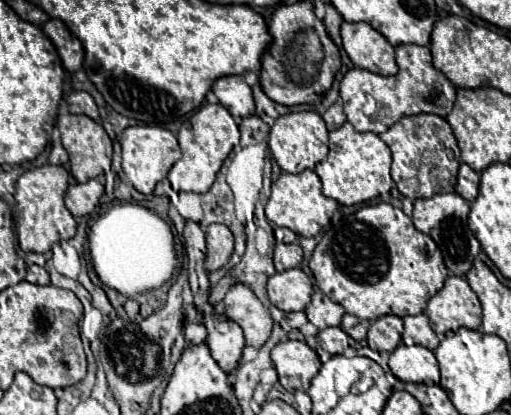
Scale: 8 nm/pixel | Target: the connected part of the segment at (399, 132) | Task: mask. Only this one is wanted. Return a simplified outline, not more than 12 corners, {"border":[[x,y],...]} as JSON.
{"border":[[402,117],[380,139],[404,197],[452,193],[460,149],[446,119]]}

